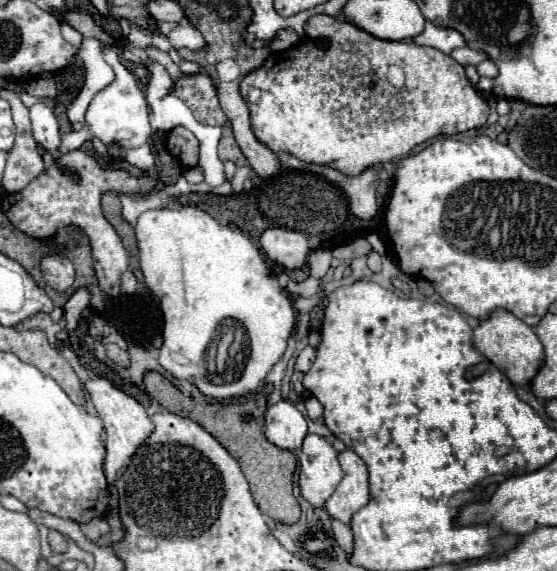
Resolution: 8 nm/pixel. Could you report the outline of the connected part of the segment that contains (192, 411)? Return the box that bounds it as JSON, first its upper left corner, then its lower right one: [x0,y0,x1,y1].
[144,371,300,525]

